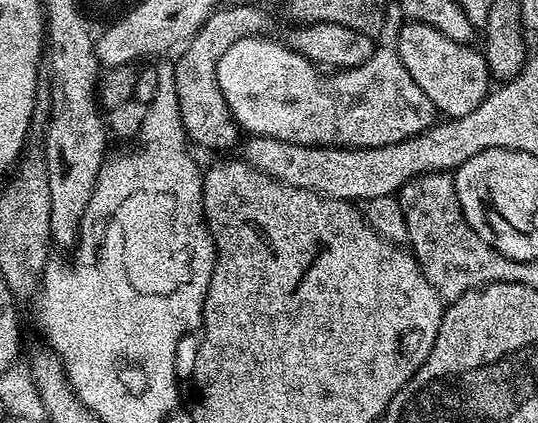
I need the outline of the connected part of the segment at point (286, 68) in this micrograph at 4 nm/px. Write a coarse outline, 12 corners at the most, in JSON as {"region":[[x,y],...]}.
{"region":[[244,37],[216,65],[251,136],[383,147],[434,126],[397,50],[327,73]]}

